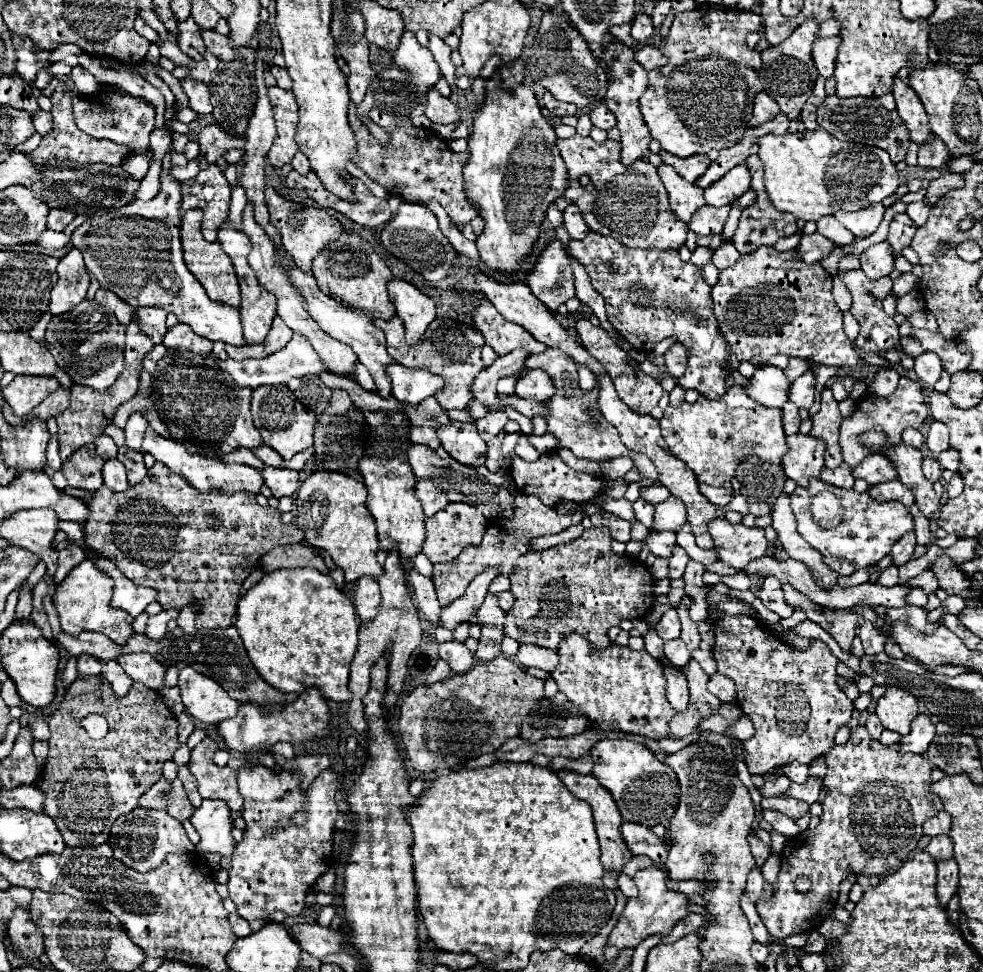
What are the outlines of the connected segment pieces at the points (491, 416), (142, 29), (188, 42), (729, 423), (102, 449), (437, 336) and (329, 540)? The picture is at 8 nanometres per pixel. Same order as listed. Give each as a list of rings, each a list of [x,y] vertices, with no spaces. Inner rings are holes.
[[[489,412],[485,418],[477,420],[475,426],[483,438],[493,438],[503,430],[503,426],[507,422],[509,422],[509,418],[505,416],[505,412]]]
[[[141,18],[135,20],[135,30],[137,30],[145,40],[149,40],[149,42],[155,42],[155,40],[159,38],[159,34],[157,34],[157,32],[147,24],[147,22],[143,22]]]
[[[189,16],[185,22],[179,22],[179,48],[193,60],[201,60],[205,52],[205,44],[199,32],[199,26]]]
[[[733,386],[721,400],[701,396],[695,404],[683,402],[675,408],[667,406],[659,424],[671,454],[695,472],[699,484],[727,486],[727,482],[735,478],[735,468],[741,458],[749,454],[781,464],[781,456],[787,452],[781,418],[783,412],[779,408],[765,408],[751,400],[741,386]]]
[[[101,434],[101,436],[95,440],[95,446],[97,446],[97,454],[99,454],[103,460],[111,460],[111,458],[117,456],[117,446],[115,446],[115,442],[113,442],[109,436],[105,436],[105,434]]]
[[[399,316],[387,320],[375,320],[373,324],[377,324],[387,338],[387,352],[389,356],[399,362],[401,366],[407,368],[425,368],[437,376],[441,376],[445,380],[445,388],[443,392],[439,392],[435,398],[439,400],[439,404],[445,410],[465,410],[467,404],[473,400],[471,396],[471,388],[473,388],[473,380],[477,376],[477,372],[483,370],[483,360],[481,360],[481,348],[483,348],[483,336],[477,328],[473,326],[465,326],[463,322],[457,322],[453,318],[437,318],[439,322],[431,324],[431,336],[421,340],[415,346],[405,344],[404,325]]]
[[[329,470],[309,474],[297,490],[293,522],[303,528],[305,540],[311,546],[329,552],[333,562],[345,572],[347,582],[355,582],[365,574],[373,578],[383,574],[381,564],[375,560],[379,550],[377,530],[373,516],[367,512],[367,488],[361,480]]]

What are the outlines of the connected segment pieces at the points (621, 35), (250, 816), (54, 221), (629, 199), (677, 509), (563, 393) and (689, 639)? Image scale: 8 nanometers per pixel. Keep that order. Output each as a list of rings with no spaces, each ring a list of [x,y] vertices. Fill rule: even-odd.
[[[631,24],[611,26],[607,32],[609,32],[611,36],[615,36],[617,40],[621,40],[625,46],[629,46],[629,48],[639,48],[639,42],[635,42],[635,40],[631,38]]]
[[[253,766],[253,768],[241,768],[239,770],[239,792],[245,796],[243,806],[243,818],[245,818],[245,830],[243,840],[235,846],[235,852],[231,854],[231,870],[229,870],[229,898],[237,906],[237,914],[245,918],[253,932],[265,926],[265,916],[271,912],[283,912],[285,916],[297,918],[307,910],[305,896],[313,888],[315,880],[329,870],[333,858],[333,828],[337,818],[337,804],[335,804],[335,792],[337,792],[337,774],[331,770],[323,770],[315,782],[307,788],[307,792],[299,790],[299,780],[291,772],[274,772],[265,766]],[[297,810],[307,814],[305,826],[293,826],[289,822],[291,814]]]
[[[51,210],[49,212],[49,218],[47,218],[47,228],[49,230],[65,230],[65,226],[75,218],[77,214],[75,212],[65,212],[65,210]]]
[[[579,134],[567,140],[557,140],[557,148],[569,170],[569,188],[565,198],[579,206],[591,230],[603,236],[613,236],[629,248],[679,250],[685,244],[689,228],[669,208],[665,186],[651,162],[643,160],[623,166],[619,142],[607,140],[605,144],[597,144],[589,136],[583,138]],[[579,176],[587,176],[589,182],[581,186]]]
[[[669,496],[665,502],[655,506],[655,528],[657,530],[677,530],[685,524],[687,512],[675,496]]]
[[[547,348],[541,354],[528,356],[525,366],[528,369],[540,368],[553,378],[557,394],[545,406],[551,410],[551,416],[547,418],[549,432],[555,434],[559,446],[565,446],[565,448],[573,450],[573,454],[579,456],[579,458],[589,458],[589,460],[597,460],[597,462],[607,460],[607,458],[617,458],[617,456],[631,456],[635,460],[635,468],[641,472],[641,478],[657,480],[655,464],[645,454],[637,454],[637,452],[631,452],[629,448],[625,448],[619,440],[617,430],[613,426],[609,426],[609,422],[601,416],[601,412],[597,408],[597,394],[599,394],[597,388],[587,392],[587,394],[581,392],[577,366],[567,354],[563,354],[557,348]]]
[[[679,606],[677,608],[677,614],[679,614],[679,620],[683,624],[683,632],[681,632],[681,640],[687,644],[689,650],[697,650],[699,648],[699,632],[697,632],[697,624],[693,624],[693,620],[689,618],[689,610],[687,606]]]

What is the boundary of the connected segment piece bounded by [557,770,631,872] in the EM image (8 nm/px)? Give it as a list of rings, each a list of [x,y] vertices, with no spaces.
[[[561,770],[557,772],[557,776],[563,780],[563,784],[569,788],[569,792],[575,796],[575,798],[581,798],[585,800],[591,808],[593,808],[593,818],[595,818],[595,828],[597,828],[597,838],[599,838],[599,844],[601,844],[601,864],[607,868],[607,870],[615,870],[615,872],[621,872],[621,868],[631,860],[629,856],[629,850],[621,838],[621,824],[623,824],[623,818],[615,806],[615,800],[611,798],[611,794],[597,782],[595,776],[591,774],[577,774],[577,772],[567,772],[567,770]]]

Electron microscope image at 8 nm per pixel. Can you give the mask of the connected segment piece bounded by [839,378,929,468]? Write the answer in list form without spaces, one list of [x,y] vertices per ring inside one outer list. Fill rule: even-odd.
[[[901,378],[899,380],[899,386],[897,390],[887,396],[887,398],[881,398],[881,396],[875,396],[875,394],[867,394],[863,400],[857,402],[857,410],[853,412],[851,418],[843,420],[841,424],[841,438],[839,438],[839,444],[841,444],[841,450],[843,450],[843,460],[847,466],[857,466],[865,456],[871,454],[871,450],[867,450],[859,440],[857,436],[873,426],[881,426],[887,434],[887,440],[891,444],[899,444],[901,442],[901,432],[909,426],[913,428],[919,428],[925,418],[929,416],[929,406],[925,402],[925,396],[923,396],[923,390],[919,386],[919,382],[915,380],[909,380],[909,378]]]

